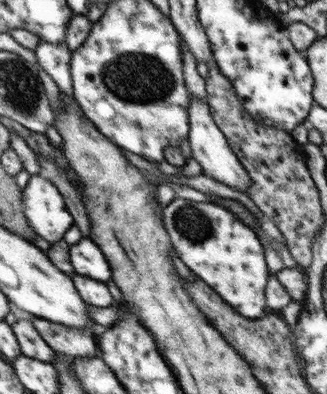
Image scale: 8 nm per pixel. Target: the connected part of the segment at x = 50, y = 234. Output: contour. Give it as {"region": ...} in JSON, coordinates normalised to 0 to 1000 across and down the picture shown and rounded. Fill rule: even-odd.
{"region":[[[101,444],[67,482],[80,558],[138,612],[174,617],[226,571],[177,475],[128,447]]]}

